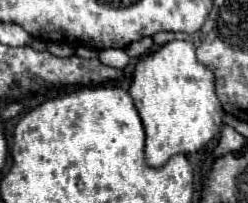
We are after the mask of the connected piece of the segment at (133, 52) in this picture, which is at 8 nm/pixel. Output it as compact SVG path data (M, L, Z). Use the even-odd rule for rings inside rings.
M146 36L146 38L142 38L142 40L138 40L138 42L134 42L134 44L130 44L130 46L126 48L126 52L128 52L130 56L134 56L134 58L138 58L138 56L142 56L142 54L146 54L146 52L150 50L150 46L152 46L152 39Z

